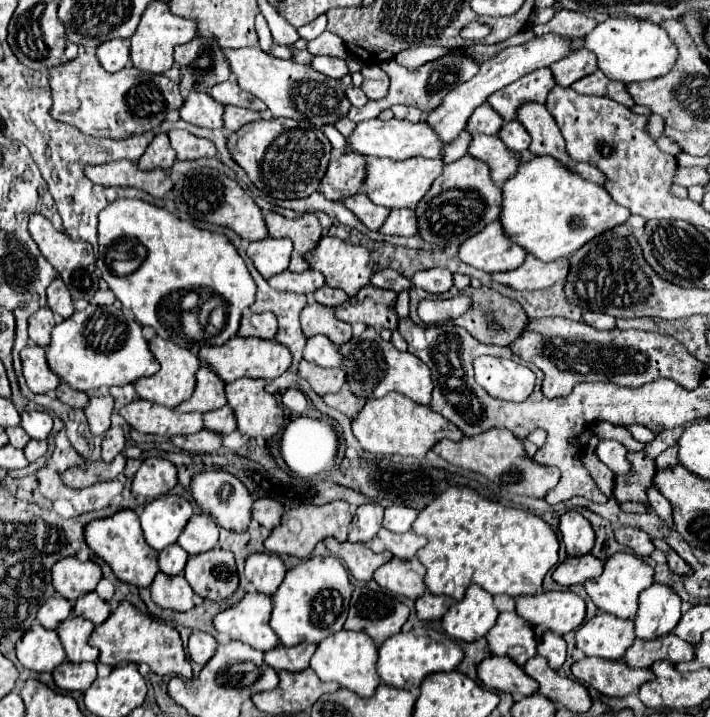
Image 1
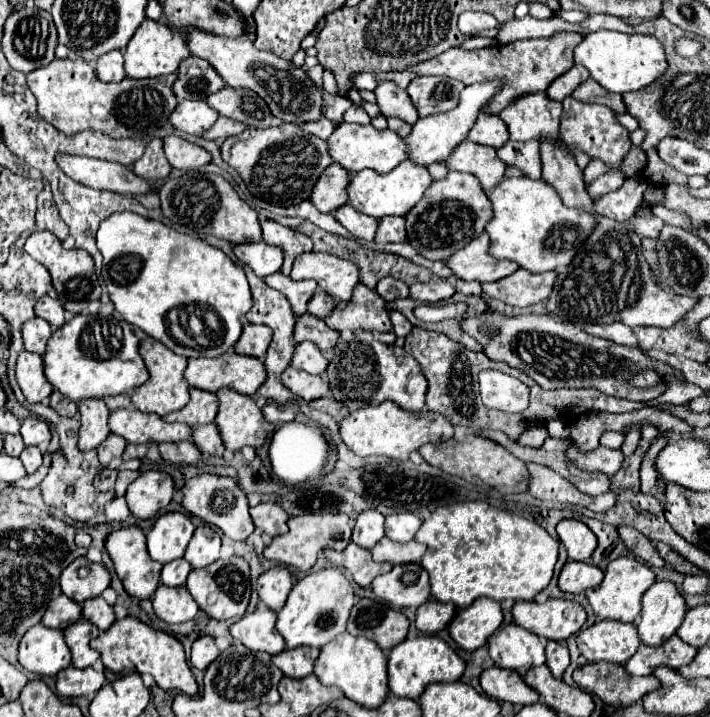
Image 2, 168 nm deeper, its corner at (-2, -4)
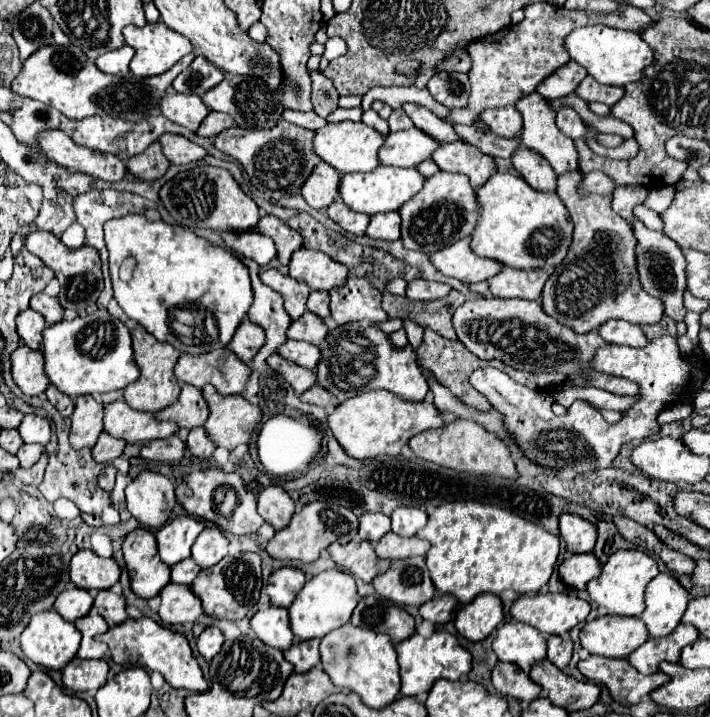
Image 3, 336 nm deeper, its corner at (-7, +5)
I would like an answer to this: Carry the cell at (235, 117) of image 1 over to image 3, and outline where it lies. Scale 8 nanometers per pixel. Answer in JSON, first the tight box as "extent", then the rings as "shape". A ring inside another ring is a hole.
{"extent":[196,113,234,137],"shape":[[[210,113],[202,121],[196,135],[200,135],[200,137],[216,137],[220,131],[224,131],[224,129],[228,129],[232,125],[234,125],[234,121],[232,121],[230,115],[226,115],[226,113]]]}

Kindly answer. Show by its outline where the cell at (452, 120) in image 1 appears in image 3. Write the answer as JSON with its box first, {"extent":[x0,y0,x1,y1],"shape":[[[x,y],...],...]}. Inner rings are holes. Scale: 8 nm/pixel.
{"extent":[380,127,438,167],"shape":[[[416,127],[406,131],[390,131],[384,139],[384,147],[380,147],[380,165],[416,167],[428,159],[436,147],[438,143]]]}

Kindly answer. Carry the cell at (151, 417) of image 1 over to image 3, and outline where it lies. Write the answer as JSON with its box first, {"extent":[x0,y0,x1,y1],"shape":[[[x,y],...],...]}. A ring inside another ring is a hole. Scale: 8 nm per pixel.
{"extent":[104,401,178,443],"shape":[[[124,401],[104,405],[104,433],[124,439],[126,443],[148,443],[174,435],[178,427],[168,421],[156,421],[152,413],[128,407]]]}

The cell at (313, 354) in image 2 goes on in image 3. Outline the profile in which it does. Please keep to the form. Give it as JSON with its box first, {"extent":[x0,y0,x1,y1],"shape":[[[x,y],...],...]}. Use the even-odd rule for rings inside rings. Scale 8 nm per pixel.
{"extent":[276,341,320,369],"shape":[[[286,341],[284,345],[278,347],[276,353],[282,359],[288,359],[300,367],[306,367],[306,369],[314,369],[316,363],[320,361],[320,349],[306,341]]]}

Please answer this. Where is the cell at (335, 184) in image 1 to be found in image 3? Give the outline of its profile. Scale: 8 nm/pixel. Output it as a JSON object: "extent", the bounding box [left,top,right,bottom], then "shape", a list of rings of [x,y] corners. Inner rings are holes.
{"extent":[302,163,340,211],"shape":[[[318,163],[312,175],[304,181],[302,197],[310,207],[324,211],[338,197],[338,183],[340,173],[334,171],[334,167],[328,163]]]}

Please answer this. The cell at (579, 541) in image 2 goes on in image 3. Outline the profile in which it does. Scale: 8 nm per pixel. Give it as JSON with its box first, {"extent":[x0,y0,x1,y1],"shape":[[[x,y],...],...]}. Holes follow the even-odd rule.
{"extent":[558,513,596,553],"shape":[[[564,513],[558,521],[558,529],[560,529],[560,537],[566,543],[566,549],[570,553],[590,553],[594,549],[596,543],[596,527],[578,517],[578,515],[570,515]]]}

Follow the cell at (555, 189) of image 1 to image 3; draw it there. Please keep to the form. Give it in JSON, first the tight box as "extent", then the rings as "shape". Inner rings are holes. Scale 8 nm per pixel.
{"extent":[472,172,572,269],"shape":[[[496,172],[476,191],[480,217],[472,231],[472,251],[480,257],[494,259],[506,267],[514,269],[542,269],[542,267],[556,267],[564,255],[568,253],[572,241],[572,223],[568,219],[568,211],[560,197],[554,193],[542,193],[532,187],[517,174]]]}

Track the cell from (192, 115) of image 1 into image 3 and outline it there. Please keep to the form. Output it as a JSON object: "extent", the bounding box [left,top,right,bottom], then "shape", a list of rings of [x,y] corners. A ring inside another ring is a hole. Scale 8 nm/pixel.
{"extent":[160,93,210,131],"shape":[[[184,93],[164,95],[164,99],[160,99],[160,111],[166,119],[190,131],[196,131],[200,123],[204,121],[204,117],[210,113],[200,97],[188,95],[188,93],[186,95]]]}

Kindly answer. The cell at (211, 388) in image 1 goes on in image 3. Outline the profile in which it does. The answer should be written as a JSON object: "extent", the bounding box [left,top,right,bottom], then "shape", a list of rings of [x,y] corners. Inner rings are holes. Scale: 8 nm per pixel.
{"extent":[156,385,208,429],"shape":[[[182,385],[180,397],[176,403],[168,405],[164,411],[156,413],[158,421],[174,421],[180,429],[194,429],[204,425],[208,419],[208,405],[200,393],[200,389]]]}

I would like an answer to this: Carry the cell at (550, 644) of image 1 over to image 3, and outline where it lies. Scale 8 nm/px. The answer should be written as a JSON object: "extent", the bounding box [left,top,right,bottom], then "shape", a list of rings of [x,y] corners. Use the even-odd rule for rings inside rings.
{"extent":[548,635,572,669],"shape":[[[550,635],[548,637],[548,661],[552,661],[558,669],[566,669],[572,659],[572,641],[568,637]]]}

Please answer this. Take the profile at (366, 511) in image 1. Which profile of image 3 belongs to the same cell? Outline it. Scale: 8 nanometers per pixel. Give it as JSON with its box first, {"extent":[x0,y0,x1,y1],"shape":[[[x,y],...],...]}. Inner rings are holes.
{"extent":[358,513,390,543],"shape":[[[366,513],[366,515],[362,515],[360,529],[358,529],[360,539],[370,541],[370,543],[378,543],[388,531],[390,531],[390,517],[382,515],[382,513]]]}

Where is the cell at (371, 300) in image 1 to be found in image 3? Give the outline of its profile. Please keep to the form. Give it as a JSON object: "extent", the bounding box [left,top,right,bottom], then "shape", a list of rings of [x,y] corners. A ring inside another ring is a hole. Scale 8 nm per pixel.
{"extent":[330,275,388,325],"shape":[[[350,275],[342,287],[336,287],[330,293],[330,311],[332,319],[338,325],[352,321],[370,321],[382,323],[388,319],[382,309],[382,293],[374,289],[366,279]]]}

